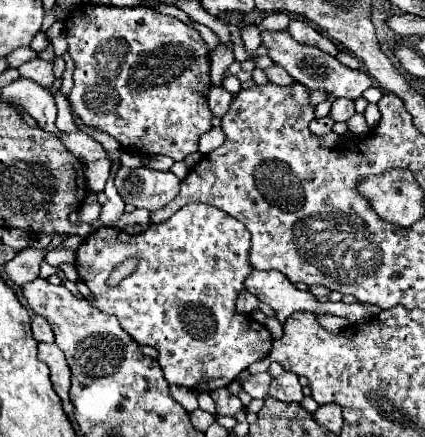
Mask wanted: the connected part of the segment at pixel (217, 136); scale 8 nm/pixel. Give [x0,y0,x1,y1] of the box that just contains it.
[199,128,223,156]

